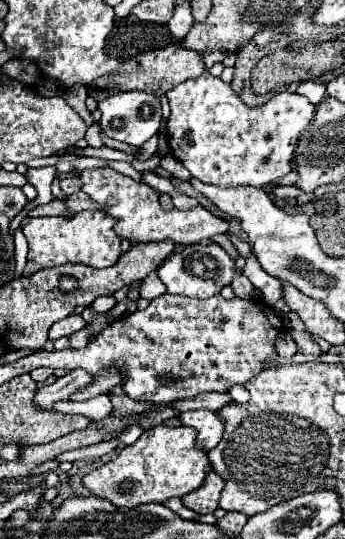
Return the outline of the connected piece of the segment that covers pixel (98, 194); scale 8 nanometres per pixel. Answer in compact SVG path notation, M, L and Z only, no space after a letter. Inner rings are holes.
M93 169L93 171L81 171L79 179L83 181L83 191L99 205L105 207L107 213L111 213L117 219L115 233L121 235L123 241L139 241L139 243L149 243L149 241L163 241L163 239L173 239L175 243L183 245L195 245L201 239L209 239L217 233L227 233L229 223L213 213L209 213L205 207L197 205L195 209L189 211L163 211L159 205L159 193L145 185L137 183L113 169Z

